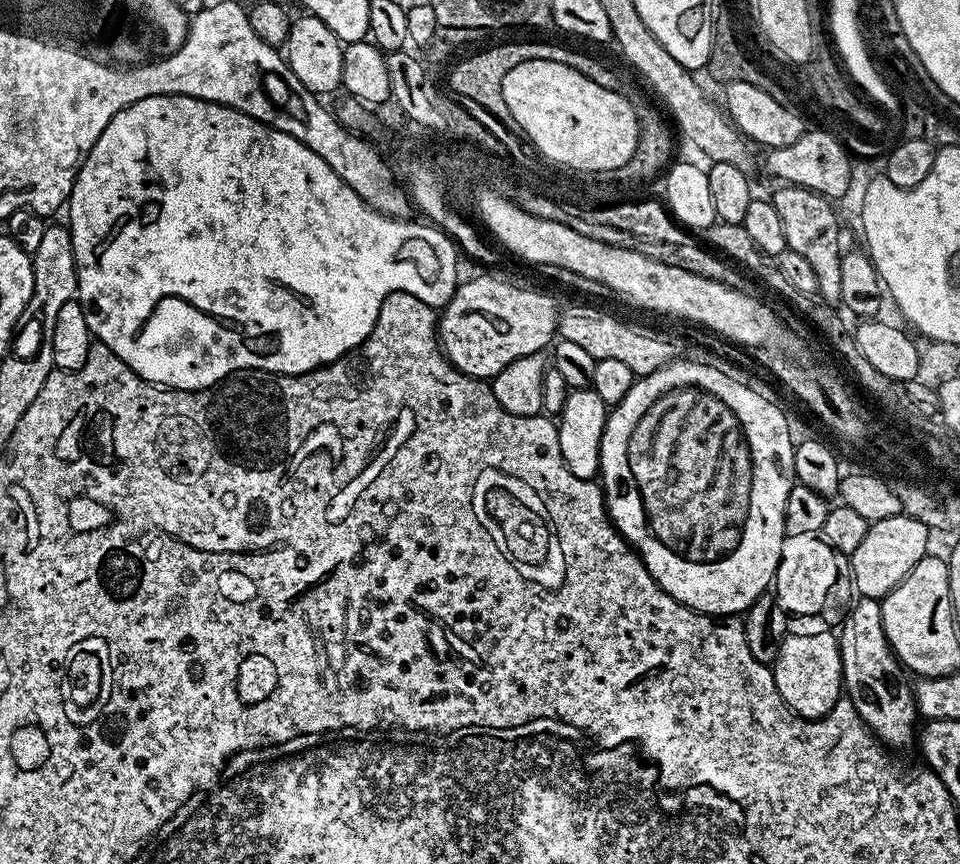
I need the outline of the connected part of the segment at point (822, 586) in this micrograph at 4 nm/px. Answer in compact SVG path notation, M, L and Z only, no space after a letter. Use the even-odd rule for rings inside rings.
M785 535L774 581L774 594L782 610L793 617L812 616L822 611L840 576L840 564L836 560L839 560L838 553L824 541L823 535Z

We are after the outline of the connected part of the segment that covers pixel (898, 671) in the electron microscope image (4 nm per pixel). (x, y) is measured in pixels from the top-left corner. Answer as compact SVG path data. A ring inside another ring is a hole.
M860 598L857 601L844 620L844 629L838 632L840 661L844 671L842 688L881 744L889 749L904 748L911 740L913 743L918 732L914 688L910 680L908 684L909 677L888 644L882 626L880 600Z

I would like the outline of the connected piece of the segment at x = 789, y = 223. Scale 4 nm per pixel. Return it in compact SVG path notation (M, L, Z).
M785 183L770 196L778 218L782 218L782 231L786 233L787 248L802 254L818 278L818 296L824 302L839 301L842 294L842 247L840 248L840 220L832 209L829 197L812 192L801 185Z

